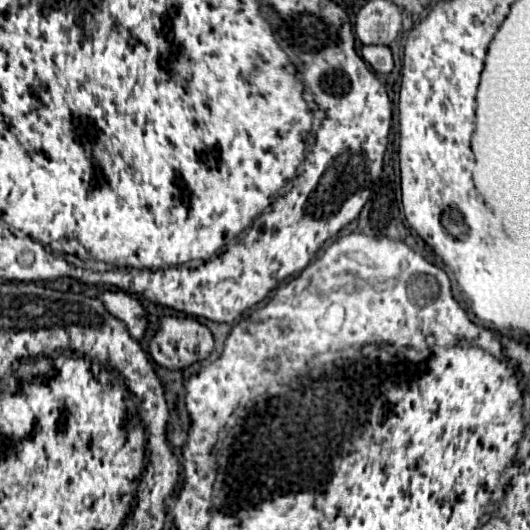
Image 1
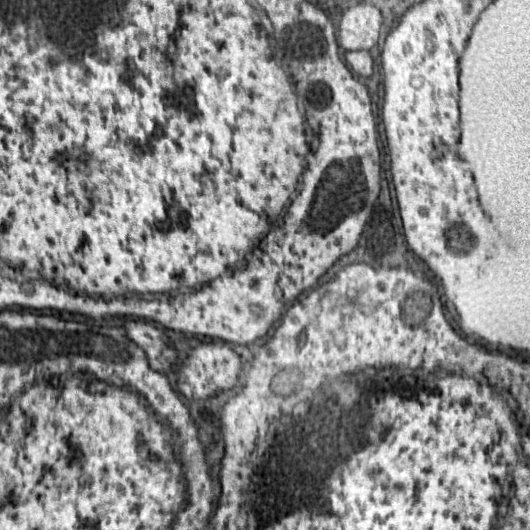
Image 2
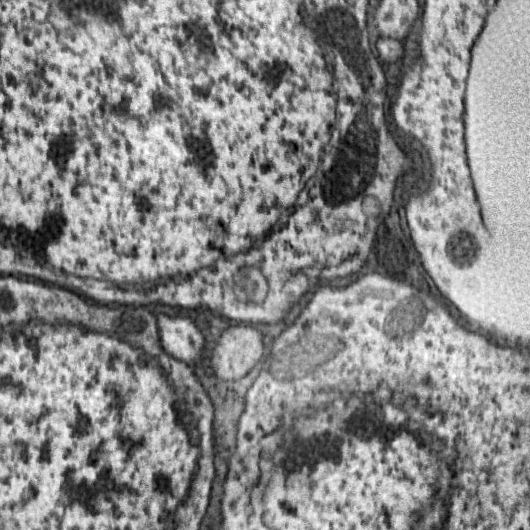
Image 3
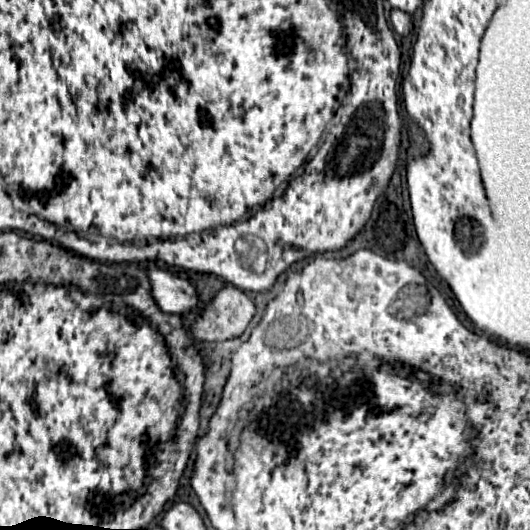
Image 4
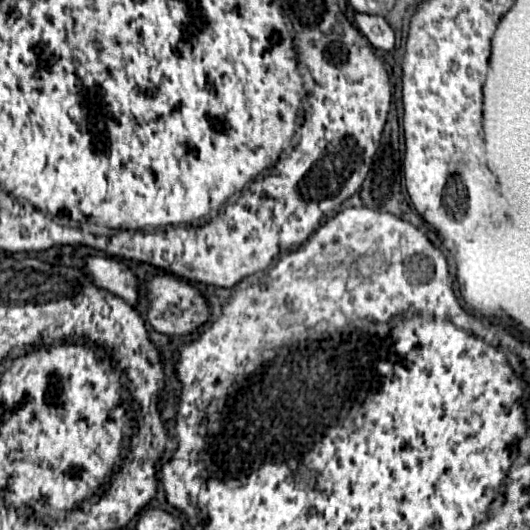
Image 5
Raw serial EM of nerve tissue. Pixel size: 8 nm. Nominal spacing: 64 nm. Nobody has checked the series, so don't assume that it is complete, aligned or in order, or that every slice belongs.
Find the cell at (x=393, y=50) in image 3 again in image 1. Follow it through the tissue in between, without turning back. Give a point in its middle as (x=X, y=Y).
(x=380, y=58)

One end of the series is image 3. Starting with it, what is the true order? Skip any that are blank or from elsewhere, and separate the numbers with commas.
3, 4, 2, 1, 5

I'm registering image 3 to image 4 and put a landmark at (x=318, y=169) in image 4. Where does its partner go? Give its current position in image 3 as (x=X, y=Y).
(x=314, y=196)

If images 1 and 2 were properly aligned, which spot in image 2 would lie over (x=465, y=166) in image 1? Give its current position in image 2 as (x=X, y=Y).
(x=467, y=172)

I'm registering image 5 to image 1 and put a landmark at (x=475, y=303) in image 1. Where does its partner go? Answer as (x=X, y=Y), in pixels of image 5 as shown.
(x=466, y=291)

